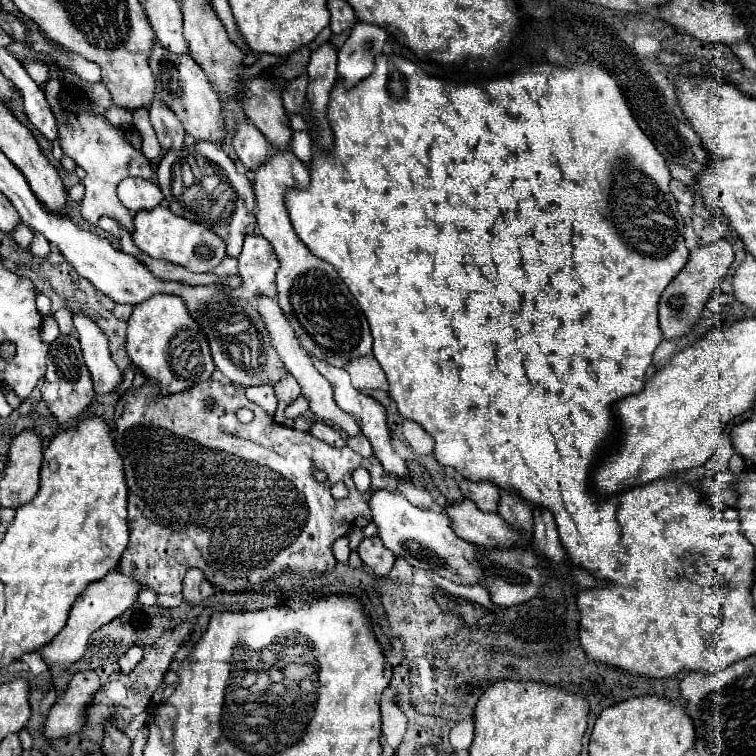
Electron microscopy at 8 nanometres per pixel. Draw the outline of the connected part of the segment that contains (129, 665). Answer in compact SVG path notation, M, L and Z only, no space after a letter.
M133 645L133 647L129 647L129 651L119 659L119 665L121 665L121 673L131 673L135 667L137 667L137 663L141 661L141 657L143 657L143 647L139 647L139 645Z

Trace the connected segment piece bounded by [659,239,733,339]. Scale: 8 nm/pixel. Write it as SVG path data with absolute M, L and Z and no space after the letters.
M721 239L711 245L701 245L691 251L691 257L687 265L681 269L681 273L667 285L667 289L661 295L659 303L659 325L665 335L665 339L677 339L683 337L699 319L701 311L705 309L707 301L711 299L717 285L723 281L725 273L729 271L733 263L733 249L729 241Z

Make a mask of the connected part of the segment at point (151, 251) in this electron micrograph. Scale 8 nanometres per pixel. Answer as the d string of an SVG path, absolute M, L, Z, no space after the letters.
M155 207L151 211L141 211L135 215L135 245L153 259L163 259L181 267L187 267L193 273L209 273L225 259L225 241L217 237L211 229L191 223L185 217L175 215L167 207Z

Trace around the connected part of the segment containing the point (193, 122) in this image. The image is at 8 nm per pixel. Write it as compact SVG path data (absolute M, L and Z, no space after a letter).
M155 45L149 65L155 75L157 97L177 115L177 119L183 123L185 133L191 135L195 141L223 143L227 137L227 131L225 131L221 101L217 99L217 93L213 91L207 75L191 59L191 55L175 55L165 51L161 45Z

